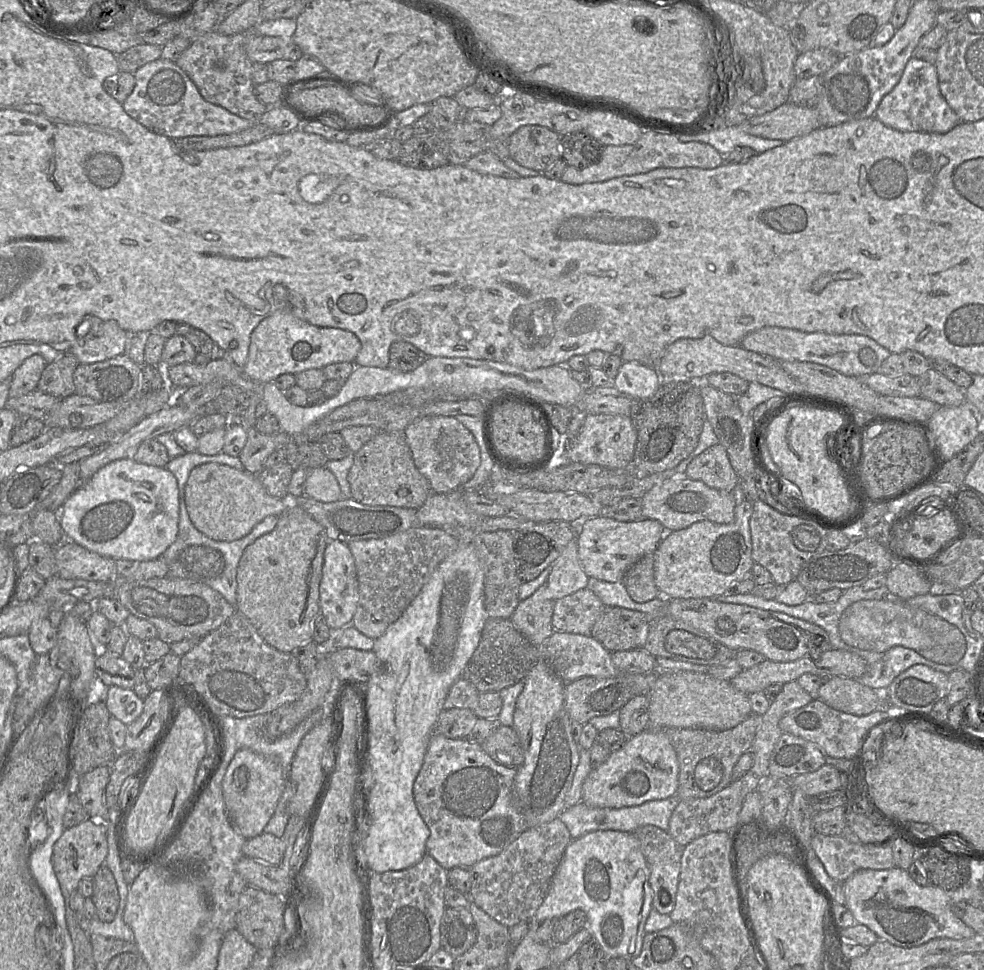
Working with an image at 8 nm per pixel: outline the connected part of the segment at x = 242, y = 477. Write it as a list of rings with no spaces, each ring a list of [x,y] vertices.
[[[218,463],[202,464],[190,472],[185,484],[185,503],[194,526],[216,541],[243,538],[265,517],[280,516],[289,506],[288,496],[271,496],[257,474]]]

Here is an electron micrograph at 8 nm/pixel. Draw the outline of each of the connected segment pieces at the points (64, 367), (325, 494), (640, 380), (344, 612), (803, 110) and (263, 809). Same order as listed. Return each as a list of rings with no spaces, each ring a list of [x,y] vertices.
[[[67,352],[46,365],[36,389],[59,399],[73,395],[76,391],[74,372],[78,364],[77,359],[70,352]]]
[[[325,467],[305,469],[305,496],[324,503],[335,502],[342,499],[340,486],[330,470]]]
[[[631,361],[623,362],[612,386],[636,400],[646,401],[658,390],[659,382],[654,367]]]
[[[329,540],[324,551],[322,575],[319,585],[320,614],[329,628],[340,629],[352,625],[359,598],[358,579],[354,557],[346,543]]]
[[[786,102],[773,111],[744,121],[738,127],[754,136],[787,142],[822,126],[815,107]]]
[[[248,748],[236,752],[222,781],[222,791],[229,819],[246,839],[264,832],[286,788],[286,771],[275,760]]]

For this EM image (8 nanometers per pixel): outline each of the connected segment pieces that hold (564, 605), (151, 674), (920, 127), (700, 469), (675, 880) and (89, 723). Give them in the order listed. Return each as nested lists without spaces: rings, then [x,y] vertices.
[[[588,587],[555,600],[552,615],[554,631],[590,635],[604,608]]]
[[[169,652],[159,660],[146,664],[145,677],[152,690],[179,687],[179,670],[181,657]]]
[[[914,57],[906,64],[897,85],[882,98],[874,117],[884,125],[903,132],[943,134],[961,123],[940,92],[935,64]]]
[[[719,443],[706,449],[688,465],[684,476],[725,492],[738,494],[739,477],[725,448]]]
[[[653,825],[641,826],[633,833],[640,842],[642,853],[649,867],[649,883],[653,890],[653,909],[660,914],[669,915],[676,902],[684,846],[677,843],[668,832]]]
[[[103,701],[88,703],[85,707],[71,745],[73,747],[70,749],[70,758],[75,776],[84,775],[101,765],[110,765],[117,757],[119,751],[111,741],[108,728],[108,723],[111,717],[106,703]]]

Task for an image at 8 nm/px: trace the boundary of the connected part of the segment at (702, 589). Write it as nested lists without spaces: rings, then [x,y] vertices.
[[[739,496],[734,510],[734,520],[729,524],[703,520],[681,530],[666,532],[653,552],[654,579],[660,595],[668,599],[719,596],[732,583],[750,574],[754,564],[749,527],[752,502]]]

